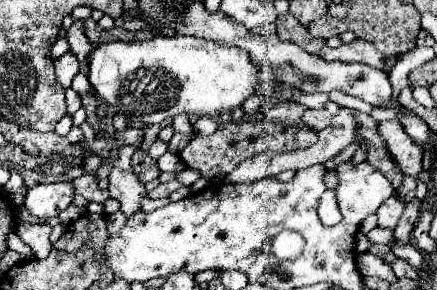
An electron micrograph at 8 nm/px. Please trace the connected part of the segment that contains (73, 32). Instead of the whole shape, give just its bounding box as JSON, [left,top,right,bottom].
[67,21,93,73]

